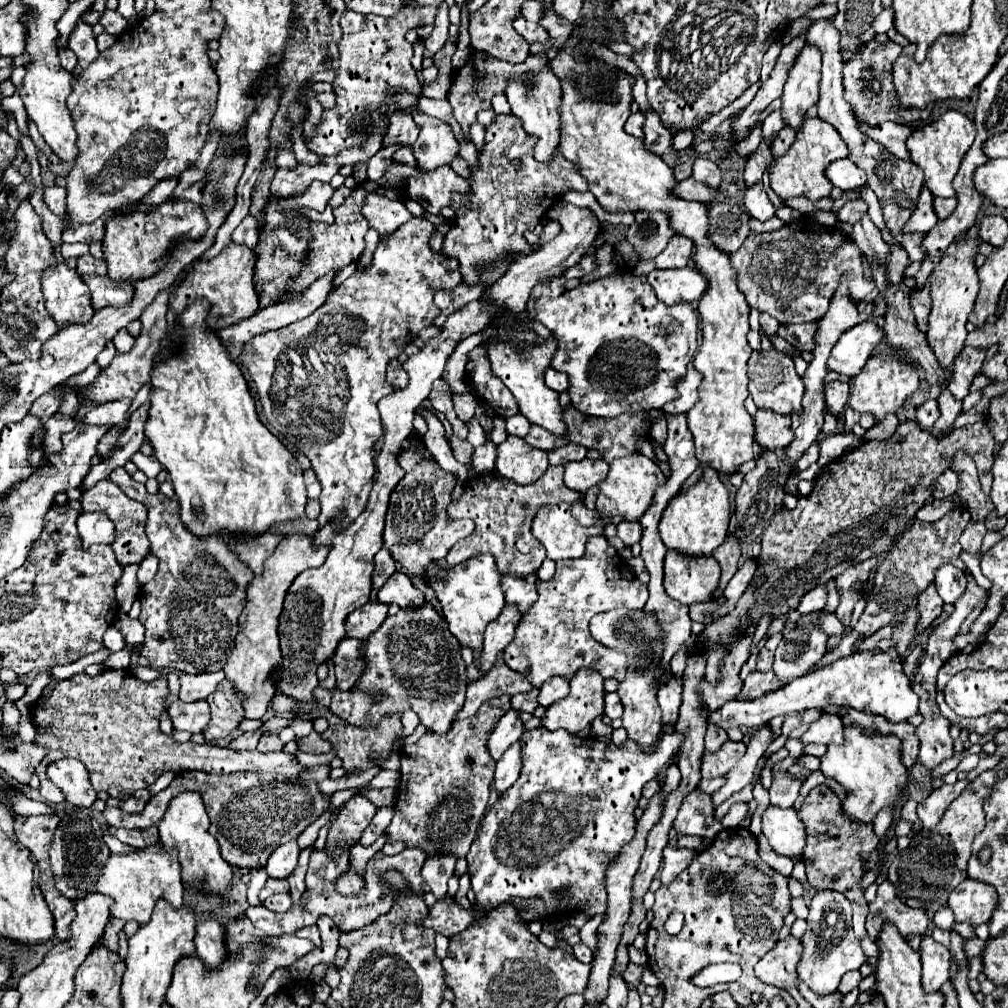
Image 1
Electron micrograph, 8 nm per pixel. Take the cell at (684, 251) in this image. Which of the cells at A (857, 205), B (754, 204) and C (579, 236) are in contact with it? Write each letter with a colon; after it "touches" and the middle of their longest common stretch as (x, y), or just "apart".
A: apart
B: apart
C: apart

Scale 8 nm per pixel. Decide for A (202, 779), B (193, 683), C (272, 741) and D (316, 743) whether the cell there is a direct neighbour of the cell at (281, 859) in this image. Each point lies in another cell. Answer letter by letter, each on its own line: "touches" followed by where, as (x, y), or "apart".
A: touches (276, 848)
B: apart
C: apart
D: apart

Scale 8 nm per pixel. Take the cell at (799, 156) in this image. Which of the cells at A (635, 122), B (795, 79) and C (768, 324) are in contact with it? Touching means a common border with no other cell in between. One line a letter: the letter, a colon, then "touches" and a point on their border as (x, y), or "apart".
A: apart
B: touches (802, 126)
C: apart

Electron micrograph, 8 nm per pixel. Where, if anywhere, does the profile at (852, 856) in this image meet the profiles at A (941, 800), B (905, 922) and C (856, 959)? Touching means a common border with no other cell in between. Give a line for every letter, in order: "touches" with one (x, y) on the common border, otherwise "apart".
A: apart
B: touches (865, 920)
C: touches (851, 908)

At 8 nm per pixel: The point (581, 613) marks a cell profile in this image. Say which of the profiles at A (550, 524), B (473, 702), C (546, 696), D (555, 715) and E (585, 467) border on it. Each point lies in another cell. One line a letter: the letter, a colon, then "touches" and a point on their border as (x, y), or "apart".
A: touches (583, 553)
B: touches (520, 673)
C: touches (554, 676)
D: touches (589, 668)
E: apart

